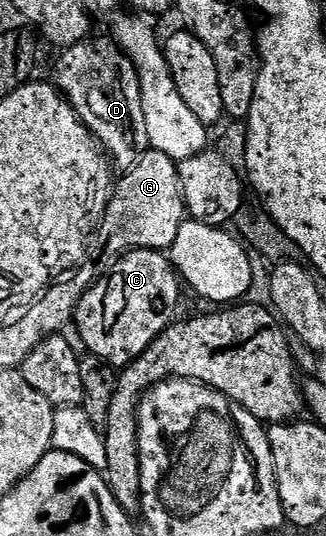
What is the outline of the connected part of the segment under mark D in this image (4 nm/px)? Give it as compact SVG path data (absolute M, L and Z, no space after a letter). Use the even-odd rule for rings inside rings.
M106 40L99 44L85 42L59 51L52 80L66 101L74 107L74 113L82 119L82 125L104 149L113 167L125 170L131 168L150 148L148 126L144 126L138 68L117 44Z

